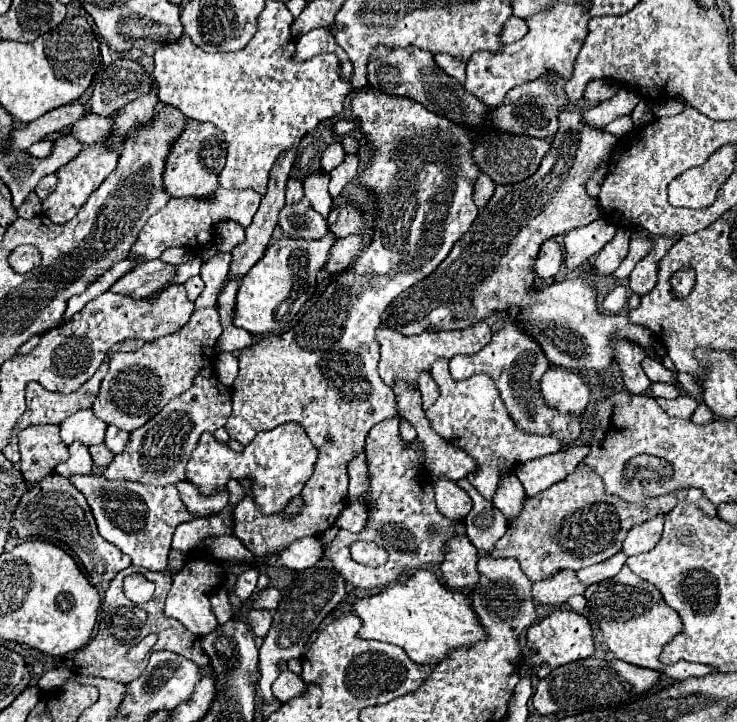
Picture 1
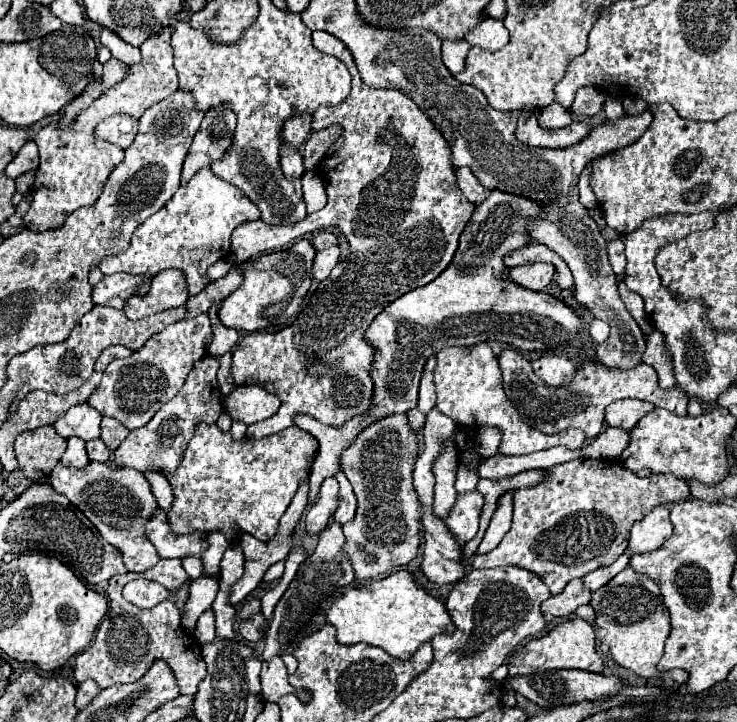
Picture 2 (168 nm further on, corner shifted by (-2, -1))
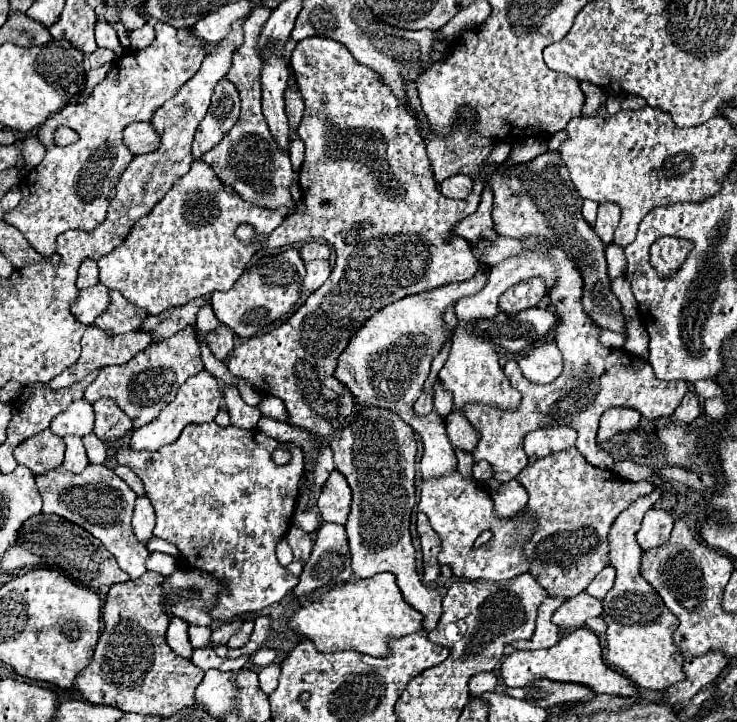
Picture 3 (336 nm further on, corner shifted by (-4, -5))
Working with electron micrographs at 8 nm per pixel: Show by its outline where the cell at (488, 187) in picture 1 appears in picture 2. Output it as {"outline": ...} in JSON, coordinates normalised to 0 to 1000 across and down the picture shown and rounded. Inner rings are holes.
{"outline":[[[623,231],[623,234],[617,234],[617,240],[620,240],[620,256],[623,256],[626,267],[628,267],[639,281],[653,284],[653,281],[658,278],[658,273],[664,270],[664,262],[658,262],[658,259],[647,251],[647,245],[645,245],[634,231]]]}

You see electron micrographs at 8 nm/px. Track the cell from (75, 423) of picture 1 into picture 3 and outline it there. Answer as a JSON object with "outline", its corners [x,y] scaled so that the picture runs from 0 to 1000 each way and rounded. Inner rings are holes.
{"outline":[[[107,553],[102,558],[94,561],[94,566],[83,575],[77,575],[69,583],[69,597],[80,605],[91,605],[91,602],[102,602],[102,605],[115,605],[126,597],[129,589],[129,572],[126,572],[126,561],[115,553]]]}

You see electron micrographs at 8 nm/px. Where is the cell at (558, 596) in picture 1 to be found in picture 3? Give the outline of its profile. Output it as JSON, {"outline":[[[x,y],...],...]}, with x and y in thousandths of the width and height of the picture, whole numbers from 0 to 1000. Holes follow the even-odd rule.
{"outline":[[[788,819],[786,824],[769,830],[753,849],[750,849],[750,860],[753,866],[764,868],[764,871],[783,871],[794,866],[796,855],[810,855],[815,852],[818,838],[813,830],[802,827],[799,821]]]}

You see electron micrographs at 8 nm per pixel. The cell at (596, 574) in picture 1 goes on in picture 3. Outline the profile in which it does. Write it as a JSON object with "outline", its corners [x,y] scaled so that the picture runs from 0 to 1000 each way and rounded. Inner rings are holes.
{"outline":[[[821,785],[821,788],[818,788],[818,791],[799,807],[796,821],[799,821],[802,827],[818,830],[821,821],[829,816],[832,805],[834,805],[834,788],[832,788],[832,785]]]}

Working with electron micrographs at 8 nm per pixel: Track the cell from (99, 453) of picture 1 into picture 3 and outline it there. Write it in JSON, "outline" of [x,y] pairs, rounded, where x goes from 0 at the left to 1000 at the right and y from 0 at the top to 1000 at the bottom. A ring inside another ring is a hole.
{"outline":[[[129,600],[113,605],[113,616],[118,622],[118,633],[123,641],[142,641],[145,636],[145,619],[129,605]]]}

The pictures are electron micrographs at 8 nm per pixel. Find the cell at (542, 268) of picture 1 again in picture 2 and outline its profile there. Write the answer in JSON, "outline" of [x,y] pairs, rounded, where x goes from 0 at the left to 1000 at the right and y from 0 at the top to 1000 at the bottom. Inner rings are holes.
{"outline":[[[720,364],[712,370],[696,370],[691,375],[691,389],[710,395],[720,403],[734,403],[750,389],[753,373],[745,364]]]}

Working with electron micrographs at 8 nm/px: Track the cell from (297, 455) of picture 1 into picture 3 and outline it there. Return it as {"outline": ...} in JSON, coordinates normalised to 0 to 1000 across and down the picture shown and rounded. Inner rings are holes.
{"outline":[[[286,583],[254,589],[235,616],[216,625],[180,625],[175,619],[161,622],[159,639],[161,644],[178,647],[197,669],[199,688],[213,708],[208,741],[237,752],[251,774],[251,785],[267,785],[308,805],[308,819],[297,824],[297,835],[286,849],[294,860],[311,860],[319,852],[351,846],[381,832],[398,819],[403,799],[379,783],[373,755],[392,733],[398,691],[403,691],[403,675],[414,652],[411,627],[400,616],[379,614],[354,597],[330,597],[319,594],[316,589],[297,591],[292,583]],[[379,619],[395,627],[395,639],[387,644],[376,644],[370,639],[370,625]]]}

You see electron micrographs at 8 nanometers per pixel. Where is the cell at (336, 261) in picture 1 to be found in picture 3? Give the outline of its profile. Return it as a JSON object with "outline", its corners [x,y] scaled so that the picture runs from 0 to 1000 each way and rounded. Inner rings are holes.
{"outline":[[[441,359],[422,361],[422,364],[417,367],[417,381],[414,381],[414,386],[411,386],[411,400],[419,400],[419,403],[433,400],[433,398],[446,386],[446,378],[449,378],[446,361],[441,361]]]}

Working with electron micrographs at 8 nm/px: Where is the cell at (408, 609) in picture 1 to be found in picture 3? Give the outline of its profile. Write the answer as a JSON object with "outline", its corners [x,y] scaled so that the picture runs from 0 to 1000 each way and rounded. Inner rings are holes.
{"outline":[[[514,794],[501,802],[476,802],[430,832],[414,835],[398,849],[392,868],[427,888],[427,896],[438,904],[482,899],[498,907],[525,910],[531,885],[574,874],[574,852],[550,832],[547,821],[536,810],[536,796]]]}

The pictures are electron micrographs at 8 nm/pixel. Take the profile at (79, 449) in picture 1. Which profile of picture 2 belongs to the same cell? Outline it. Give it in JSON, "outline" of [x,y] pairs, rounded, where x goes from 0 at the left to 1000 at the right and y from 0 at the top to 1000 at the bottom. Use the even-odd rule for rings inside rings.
{"outline":[[[94,605],[91,608],[91,625],[85,627],[83,641],[91,647],[113,650],[121,641],[121,633],[115,627],[115,611],[110,611],[107,605]]]}

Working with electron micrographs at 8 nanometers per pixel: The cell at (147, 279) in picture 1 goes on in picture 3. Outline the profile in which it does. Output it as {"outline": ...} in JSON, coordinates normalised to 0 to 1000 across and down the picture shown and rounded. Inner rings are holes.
{"outline":[[[132,392],[107,406],[107,414],[102,417],[102,422],[96,422],[96,431],[110,447],[121,450],[145,428],[148,417],[151,417],[151,400]]]}

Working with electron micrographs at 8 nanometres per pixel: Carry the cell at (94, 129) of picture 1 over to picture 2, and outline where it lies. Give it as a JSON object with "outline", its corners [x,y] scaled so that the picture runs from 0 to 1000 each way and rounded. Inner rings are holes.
{"outline":[[[153,159],[137,168],[129,179],[129,187],[134,193],[142,193],[148,198],[161,201],[164,206],[172,206],[183,187],[186,187],[186,165],[175,159]]]}

